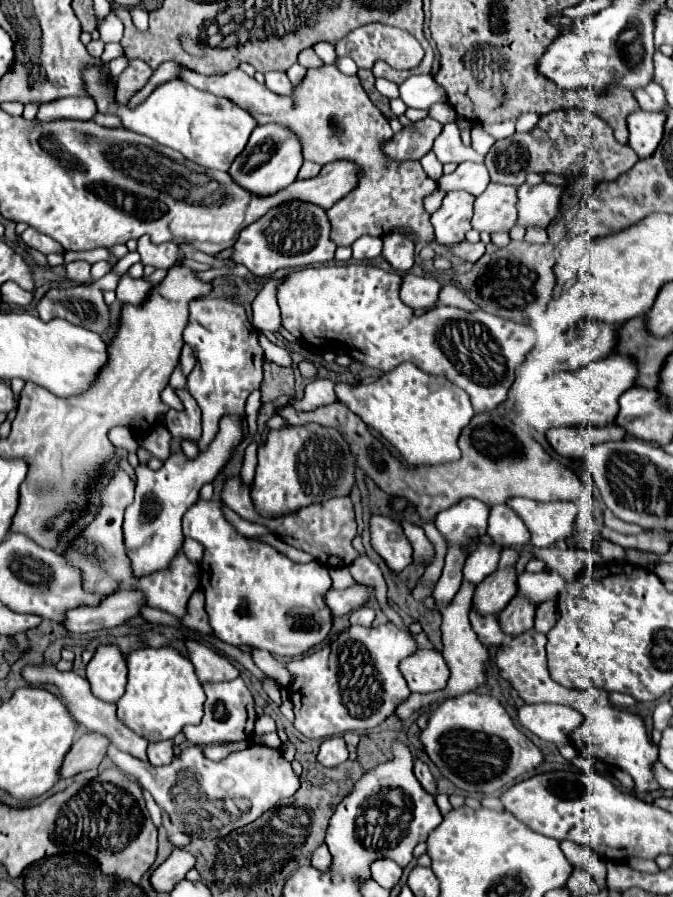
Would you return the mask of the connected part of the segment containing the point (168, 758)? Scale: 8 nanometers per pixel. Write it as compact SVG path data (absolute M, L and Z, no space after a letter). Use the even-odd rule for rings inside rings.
M164 740L148 746L148 762L152 766L166 766L172 762L172 758L174 758L172 740Z

